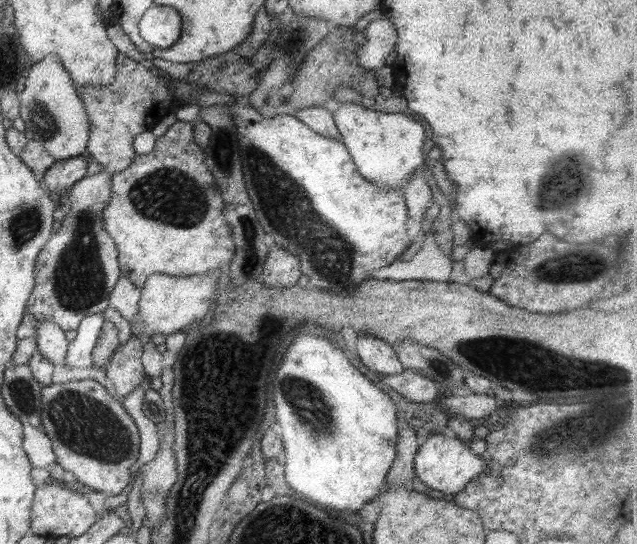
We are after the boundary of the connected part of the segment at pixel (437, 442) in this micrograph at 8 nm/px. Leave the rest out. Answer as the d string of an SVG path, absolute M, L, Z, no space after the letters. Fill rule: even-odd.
M433 434L425 439L416 453L414 459L414 475L419 477L427 487L431 489L437 489L437 491L442 491L443 494L457 494L467 486L473 479L476 479L479 473L483 473L485 469L488 468L485 465L484 455L477 455L469 448L467 448L467 443L459 440L457 437L445 437L443 434Z

